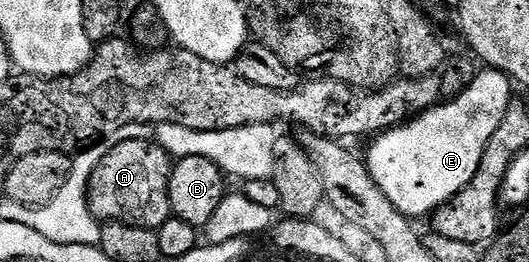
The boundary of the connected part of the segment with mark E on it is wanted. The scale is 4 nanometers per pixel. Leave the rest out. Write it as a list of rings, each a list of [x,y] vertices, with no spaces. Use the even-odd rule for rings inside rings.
[[[496,68],[482,71],[472,75],[471,85],[455,100],[438,104],[406,124],[380,132],[370,141],[371,149],[365,155],[369,174],[402,216],[430,217],[477,174],[489,138],[501,126],[501,118],[505,118],[513,99],[510,76]]]

